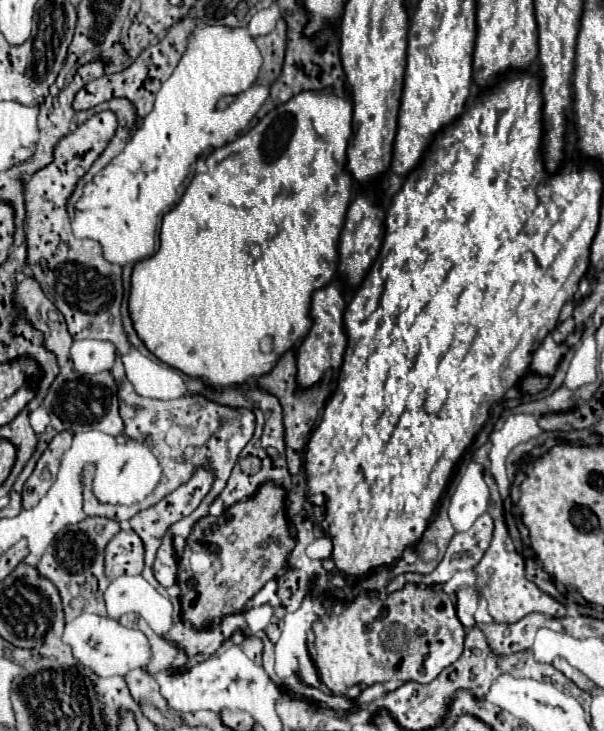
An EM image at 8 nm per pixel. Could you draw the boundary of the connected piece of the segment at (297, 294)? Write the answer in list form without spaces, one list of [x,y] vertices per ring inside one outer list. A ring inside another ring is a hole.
[[[332,88],[324,90],[308,90],[300,92],[288,102],[276,106],[270,110],[252,130],[238,136],[234,142],[224,144],[222,148],[216,148],[206,158],[206,172],[196,174],[186,188],[182,200],[178,206],[174,206],[168,214],[164,214],[159,233],[160,245],[158,252],[146,260],[140,260],[134,266],[132,272],[132,290],[130,290],[130,316],[134,322],[134,328],[146,348],[160,358],[164,364],[182,370],[184,374],[192,378],[208,380],[216,386],[232,386],[242,384],[244,380],[252,380],[256,376],[262,376],[270,372],[276,364],[276,360],[290,348],[294,348],[310,330],[312,318],[310,318],[310,306],[312,306],[312,292],[326,286],[334,280],[338,272],[338,240],[344,226],[344,216],[348,210],[348,204],[352,200],[354,184],[352,176],[346,170],[346,146],[352,136],[352,100],[350,96],[336,96]],[[264,336],[274,338],[274,350],[270,354],[260,352],[260,340]]]

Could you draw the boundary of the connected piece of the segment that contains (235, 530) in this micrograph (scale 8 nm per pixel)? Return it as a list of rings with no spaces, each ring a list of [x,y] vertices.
[[[264,484],[256,496],[232,504],[222,516],[204,516],[194,524],[180,556],[178,586],[182,588],[182,618],[202,628],[240,612],[248,598],[280,574],[294,544],[286,512],[286,490],[278,484]]]

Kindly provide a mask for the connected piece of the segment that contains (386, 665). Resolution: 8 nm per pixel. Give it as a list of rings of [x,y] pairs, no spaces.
[[[406,584],[402,590],[380,598],[378,594],[358,594],[350,602],[338,598],[330,600],[330,610],[324,616],[316,616],[312,630],[316,634],[316,664],[322,682],[332,694],[346,696],[346,690],[354,684],[371,686],[389,681],[393,674],[404,674],[404,682],[432,682],[446,666],[454,664],[464,648],[464,626],[456,616],[456,606],[448,594],[434,590],[430,586],[422,588],[416,584]]]

